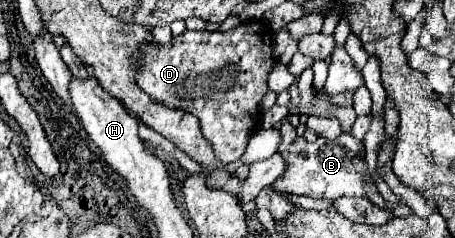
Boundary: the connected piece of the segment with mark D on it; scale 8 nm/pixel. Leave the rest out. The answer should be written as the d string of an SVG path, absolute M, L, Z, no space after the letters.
M245 21L225 33L185 31L181 37L173 37L171 47L153 43L153 45L141 45L139 51L143 53L137 71L139 87L169 107L177 107L193 113L199 119L201 131L205 139L211 141L217 157L223 163L237 161L245 153L251 131L259 125L259 117L261 117L259 103L269 89L267 75L277 65L273 57L273 31L265 27L261 21Z

